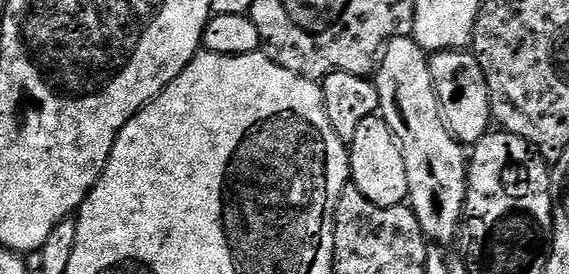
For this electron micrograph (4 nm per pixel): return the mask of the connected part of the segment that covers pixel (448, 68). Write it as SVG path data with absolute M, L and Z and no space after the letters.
M444 49L442 53L432 54L429 57L429 66L431 67L433 86L437 88L437 102L441 104L441 117L449 129L449 134L461 142L462 146L476 145L479 139L483 139L485 134L490 132L493 121L493 108L489 102L487 79L483 75L483 67L479 67L472 51L464 49Z

